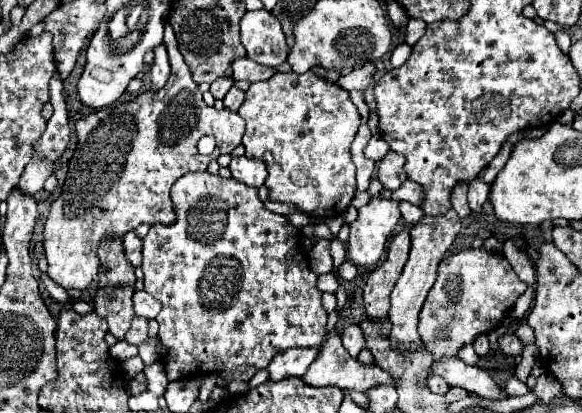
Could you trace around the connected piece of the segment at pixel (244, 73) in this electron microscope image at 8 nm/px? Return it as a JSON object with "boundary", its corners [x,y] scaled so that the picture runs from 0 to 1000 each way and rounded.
{"boundary":[[[419,138],[419,143],[402,148],[402,177],[399,177],[399,186],[402,186],[405,196],[409,196],[409,191],[423,191],[423,196],[436,201],[436,196],[460,191],[467,177],[471,177],[471,167],[460,167],[460,162],[454,162],[454,157],[440,157],[433,143]]]}

